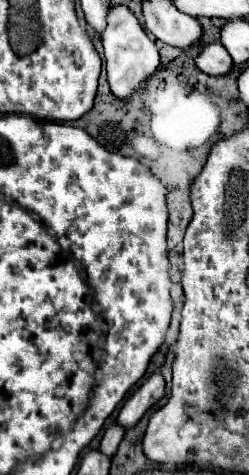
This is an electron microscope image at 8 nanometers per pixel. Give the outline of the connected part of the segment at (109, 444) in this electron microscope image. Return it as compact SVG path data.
M112 421L112 423L110 423L110 427L106 429L104 437L102 437L100 447L104 449L104 453L108 453L108 455L112 457L112 455L116 453L116 449L118 449L118 445L120 445L122 437L124 437L124 427L120 427L116 421Z

